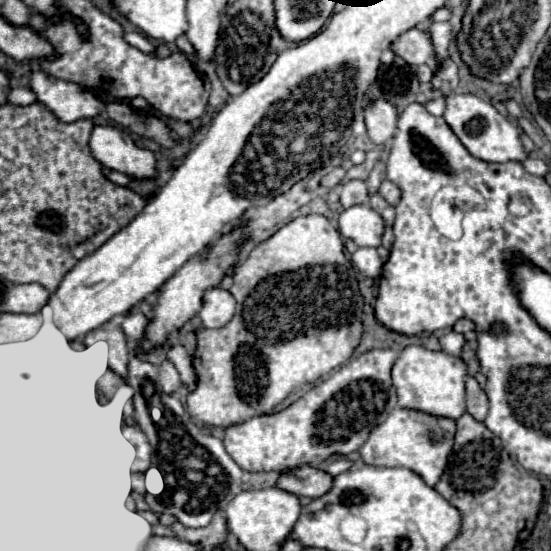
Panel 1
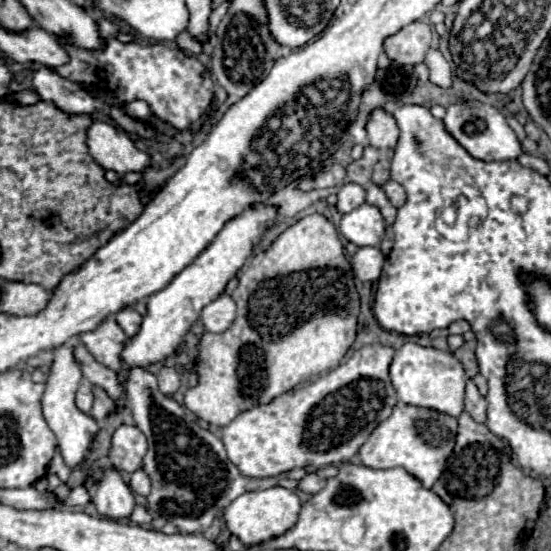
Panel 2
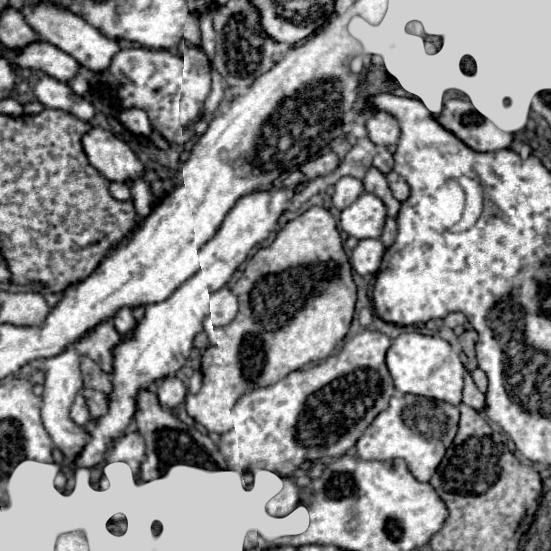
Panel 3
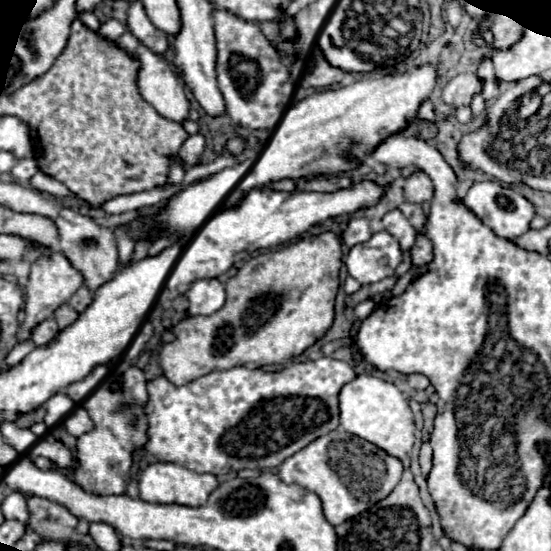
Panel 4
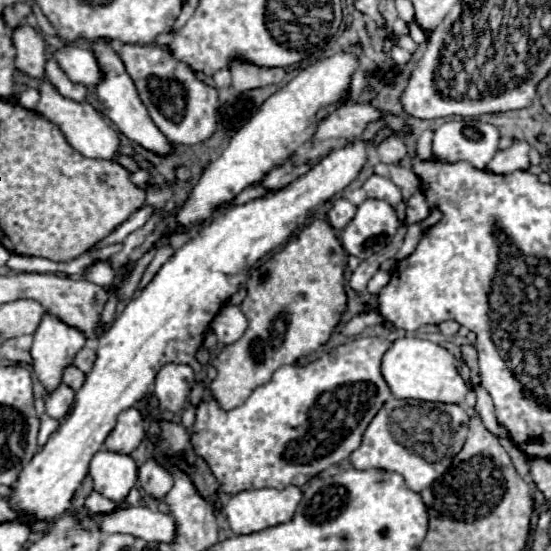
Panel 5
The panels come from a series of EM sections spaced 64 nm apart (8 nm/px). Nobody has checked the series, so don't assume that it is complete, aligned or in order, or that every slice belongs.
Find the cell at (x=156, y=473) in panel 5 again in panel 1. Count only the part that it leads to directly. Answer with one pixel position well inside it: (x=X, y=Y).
(x=137, y=483)

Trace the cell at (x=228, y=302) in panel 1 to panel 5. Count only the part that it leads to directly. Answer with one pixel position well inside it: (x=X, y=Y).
(x=230, y=324)

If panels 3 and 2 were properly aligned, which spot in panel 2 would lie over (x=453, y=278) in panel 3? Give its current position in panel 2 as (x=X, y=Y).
(x=454, y=287)

